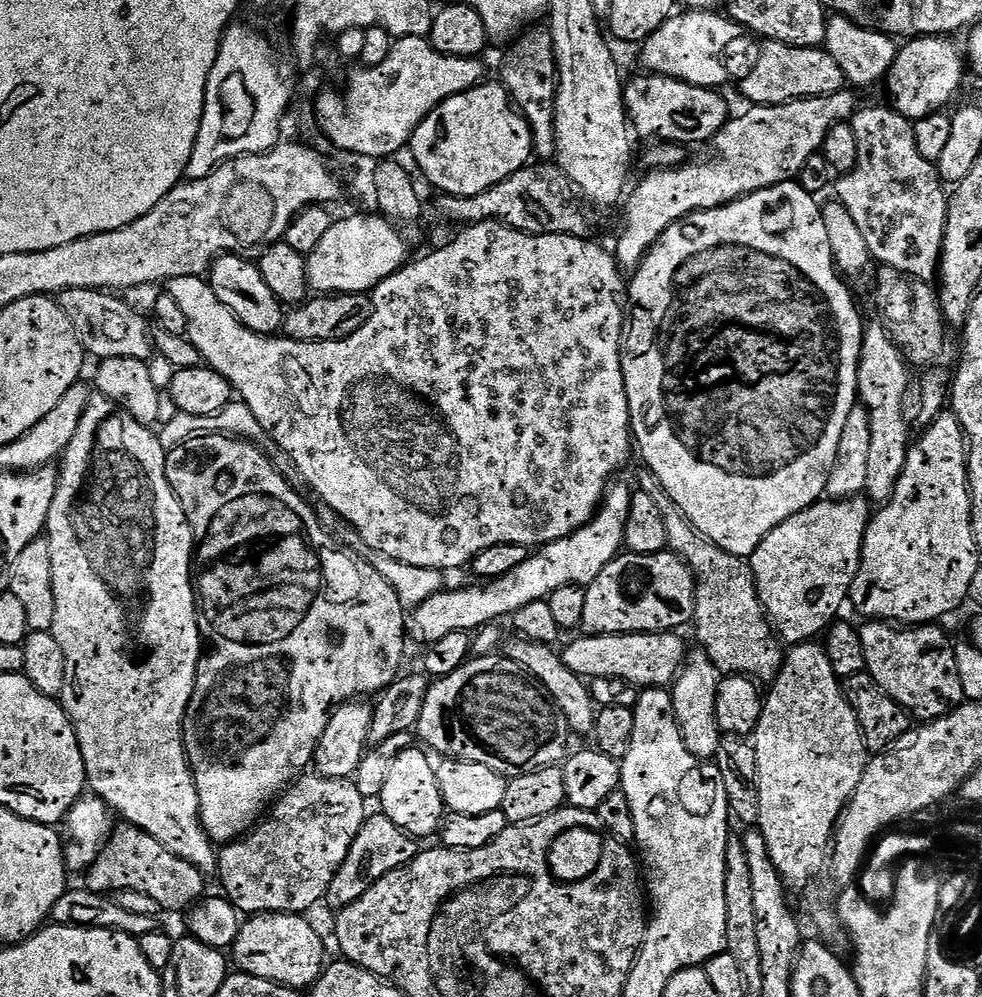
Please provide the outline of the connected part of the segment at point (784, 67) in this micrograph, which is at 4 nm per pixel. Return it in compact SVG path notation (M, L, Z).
M768 42L763 45L756 65L741 82L740 88L752 106L789 104L791 100L808 100L812 96L829 96L845 87L846 77L840 63L820 48L792 48L788 44Z

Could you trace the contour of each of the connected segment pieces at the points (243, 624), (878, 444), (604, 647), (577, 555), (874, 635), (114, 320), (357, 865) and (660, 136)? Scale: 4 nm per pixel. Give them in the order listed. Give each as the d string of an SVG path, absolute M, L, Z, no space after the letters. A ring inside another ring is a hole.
M201 434L193 436L191 440L180 444L167 453L166 478L174 490L174 494L180 500L180 504L186 509L192 526L192 539L194 541L194 564L198 569L198 579L194 587L198 593L198 616L202 621L202 632L212 643L212 649L207 649L206 655L196 667L196 685L192 691L192 697L188 703L188 712L184 715L184 754L188 757L188 767L192 770L192 777L198 790L200 799L200 821L204 823L204 829L208 839L220 846L227 846L233 840L239 840L245 834L256 827L258 821L269 811L270 805L305 771L304 768L313 763L316 747L326 734L326 726L330 722L332 713L346 703L355 701L357 698L368 698L371 692L383 693L385 689L395 684L401 675L400 667L404 664L404 632L406 636L406 609L398 598L394 586L370 566L367 559L360 555L357 560L348 560L348 564L342 564L342 588L348 588L346 594L342 592L340 598L340 626L337 644L332 636L319 638L301 638L298 630L302 628L302 622L308 620L312 608L318 604L322 592L328 590L330 578L326 572L326 562L314 552L314 544L310 540L310 530L302 522L302 518L290 510L284 504L284 483L289 480L279 468L276 467L273 457L267 456L251 440L237 438L227 434ZM284 590L284 608L278 610L278 598L272 594L280 594Z
M869 323L864 329L858 396L872 418L870 470L866 470L866 496L872 502L876 500L886 502L894 494L910 447L908 424L904 421L904 399L908 396L910 364L885 330L883 323L875 323Z
M635 632L634 634L606 634L590 636L580 634L577 640L562 648L566 666L574 674L583 676L591 682L598 678L614 678L634 684L643 690L646 688L663 689L671 685L686 663L684 640L676 632Z
M613 483L609 487L597 513L592 521L583 524L566 538L555 540L533 551L522 566L510 570L510 574L500 576L497 580L481 583L481 588L452 588L441 590L434 598L426 598L410 616L410 632L427 645L446 638L446 634L455 632L475 633L477 630L511 617L512 613L522 610L529 602L547 600L548 596L558 590L558 586L578 584L587 586L602 574L602 570L624 548L624 531L626 518L630 514L630 502L633 489L624 484Z
M864 622L859 625L859 629L862 650L866 654L865 669L874 678L874 682L878 682L878 686L882 686L882 690L890 694L890 698L894 698L894 702L902 705L915 719L917 716L920 722L937 720L965 703L962 678L958 678L956 649L940 626L893 626L888 622Z
M70 288L59 293L58 303L66 318L74 326L74 334L78 334L80 345L89 357L96 356L97 361L109 360L110 358L134 358L145 362L151 361L154 356L154 345L152 343L152 332L143 315L135 312L131 306L119 295L108 290L97 290L95 288Z
M383 814L375 815L369 815L365 819L360 833L354 838L346 854L346 862L342 862L338 874L334 874L334 882L330 882L326 904L333 910L346 908L358 902L366 894L366 890L370 890L370 886L377 884L383 876L390 874L395 868L410 863L417 854L418 845L413 837L408 836L398 826L394 826L390 818L386 818Z
M643 74L630 79L624 86L624 107L635 135L656 136L657 141L671 142L681 146L711 141L724 129L730 119L728 104L711 88L700 88L675 80L673 76Z

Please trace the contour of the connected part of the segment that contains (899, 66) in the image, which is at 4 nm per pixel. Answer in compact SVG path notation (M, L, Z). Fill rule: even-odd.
M921 36L907 41L899 49L896 60L886 77L891 107L898 114L913 122L926 118L931 112L939 112L948 103L952 95L960 88L966 72L966 60L962 48L948 36Z

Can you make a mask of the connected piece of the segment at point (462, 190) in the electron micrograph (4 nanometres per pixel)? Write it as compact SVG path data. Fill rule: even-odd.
M481 82L435 108L412 135L410 153L420 172L446 196L482 194L533 159L532 130L503 83Z

